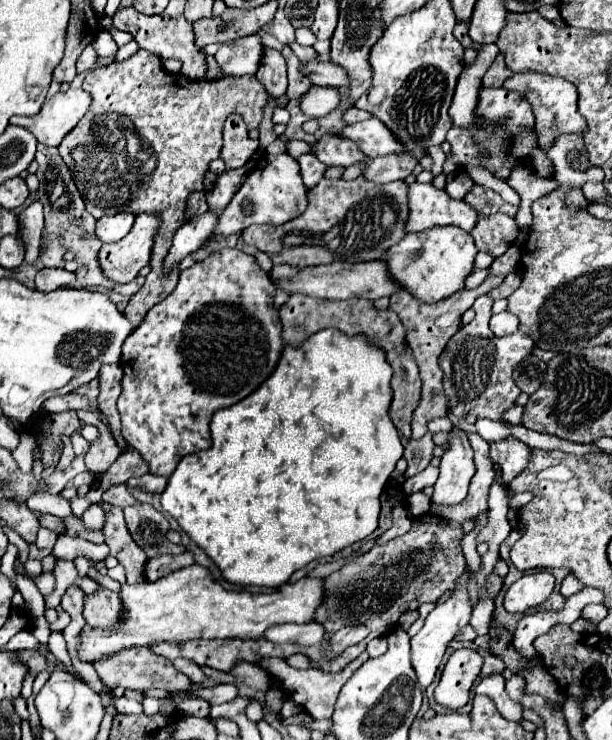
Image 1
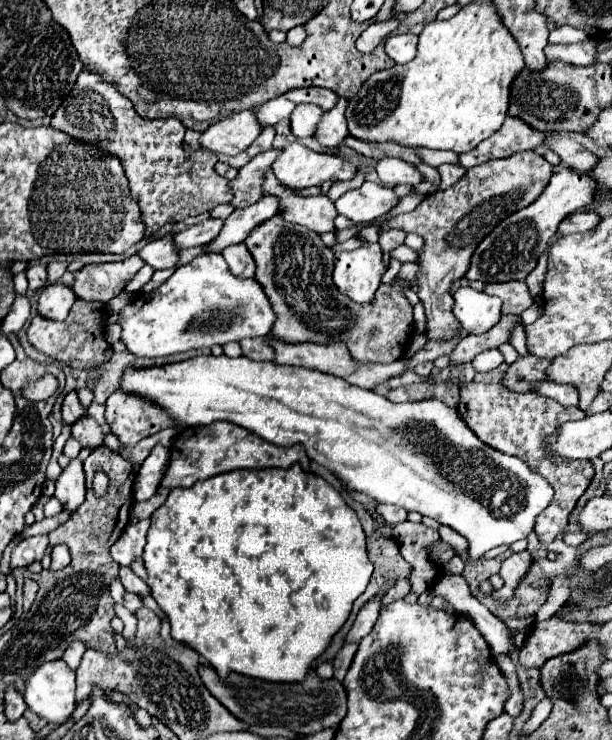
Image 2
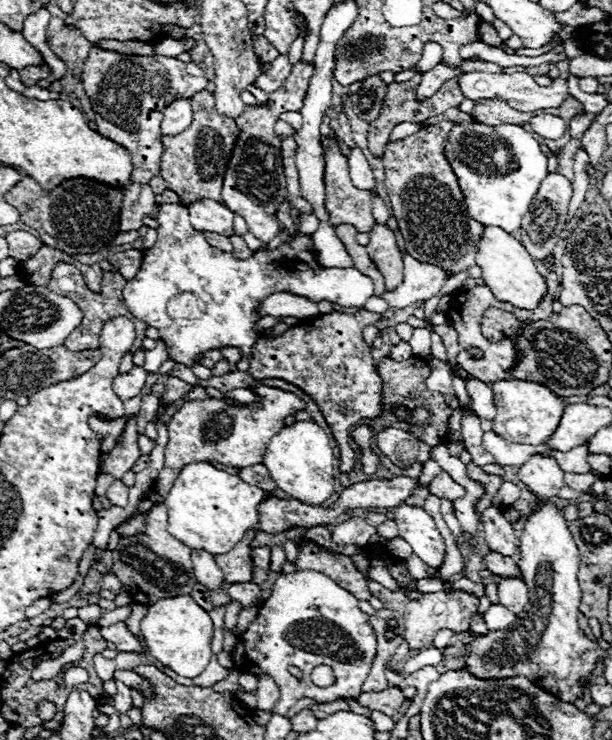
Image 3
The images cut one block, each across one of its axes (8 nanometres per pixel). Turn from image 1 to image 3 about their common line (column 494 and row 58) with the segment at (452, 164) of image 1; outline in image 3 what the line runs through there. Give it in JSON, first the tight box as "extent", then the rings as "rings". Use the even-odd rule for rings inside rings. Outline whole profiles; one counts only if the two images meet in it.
{"extent":[82,46,208,184],"rings":[[[98,46],[90,48],[90,56],[82,70],[82,86],[96,112],[98,132],[116,144],[122,144],[132,156],[132,182],[148,184],[150,178],[160,174],[162,158],[162,110],[176,98],[192,98],[208,84],[204,72],[192,62],[180,62],[168,56],[132,56],[104,50]],[[156,78],[156,90],[152,82]]]}

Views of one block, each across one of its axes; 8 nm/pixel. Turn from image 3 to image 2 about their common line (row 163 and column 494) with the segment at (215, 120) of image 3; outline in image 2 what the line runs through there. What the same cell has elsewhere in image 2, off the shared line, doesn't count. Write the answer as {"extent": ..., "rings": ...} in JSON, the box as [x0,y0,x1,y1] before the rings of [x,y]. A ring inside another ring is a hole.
{"extent":[380,150,554,340],"rings":[[[534,150],[512,154],[510,158],[492,160],[466,170],[466,174],[452,188],[430,194],[416,210],[390,216],[380,224],[382,230],[400,228],[406,232],[420,234],[426,242],[418,258],[418,296],[426,308],[426,336],[430,340],[452,338],[456,328],[460,328],[456,316],[452,314],[452,304],[448,298],[452,284],[464,278],[464,274],[468,272],[470,258],[476,246],[484,240],[486,234],[494,230],[498,222],[530,206],[544,192],[552,174],[554,166]]]}

